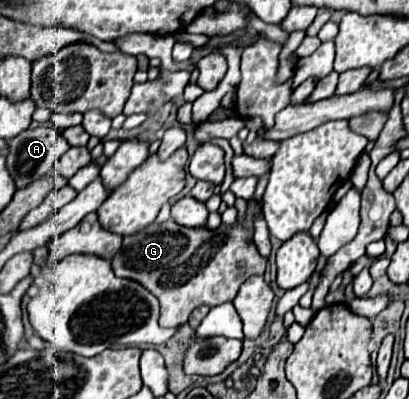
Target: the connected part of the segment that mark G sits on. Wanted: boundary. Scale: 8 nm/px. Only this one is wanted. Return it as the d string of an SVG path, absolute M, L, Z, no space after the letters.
M255 199L247 201L247 211L245 211L245 221L239 223L239 219L235 221L233 227L217 227L215 231L207 229L207 227L183 227L179 223L175 223L173 219L169 219L167 223L151 223L145 231L141 233L133 233L133 235L125 235L123 237L123 245L117 251L117 255L111 259L113 263L113 271L121 277L129 277L129 279L137 279L141 285L145 285L153 295L157 295L157 299L161 301L161 327L177 327L187 323L189 315L193 313L195 307L207 305L207 307L215 307L221 301L231 301L235 299L239 287L253 275L263 275L265 267L267 267L267 257L263 257L253 241L253 223L255 217L261 213L261 207Z

